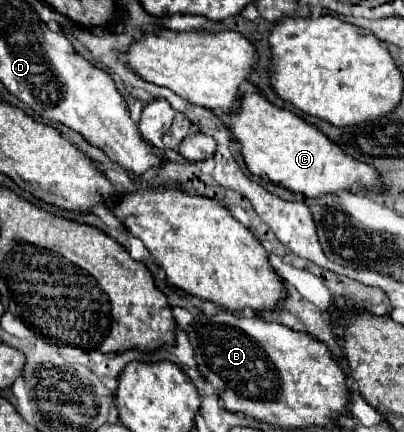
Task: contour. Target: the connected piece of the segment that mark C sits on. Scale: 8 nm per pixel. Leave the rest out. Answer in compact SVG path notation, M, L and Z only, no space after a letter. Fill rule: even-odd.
M244 93L238 105L226 113L228 131L240 145L240 155L252 175L270 179L272 183L306 197L332 195L336 191L358 191L362 185L378 193L384 191L374 175L374 167L350 159L340 147L334 147L314 125L298 115L274 107L260 93Z

